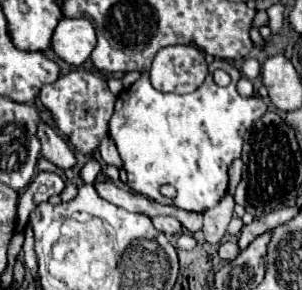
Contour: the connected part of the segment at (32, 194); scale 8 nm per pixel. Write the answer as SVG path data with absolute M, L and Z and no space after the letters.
M39 171L33 183L25 189L19 201L17 209L17 233L25 231L25 225L29 221L29 213L43 201L47 201L51 195L59 195L63 191L65 183L57 173L51 171Z

